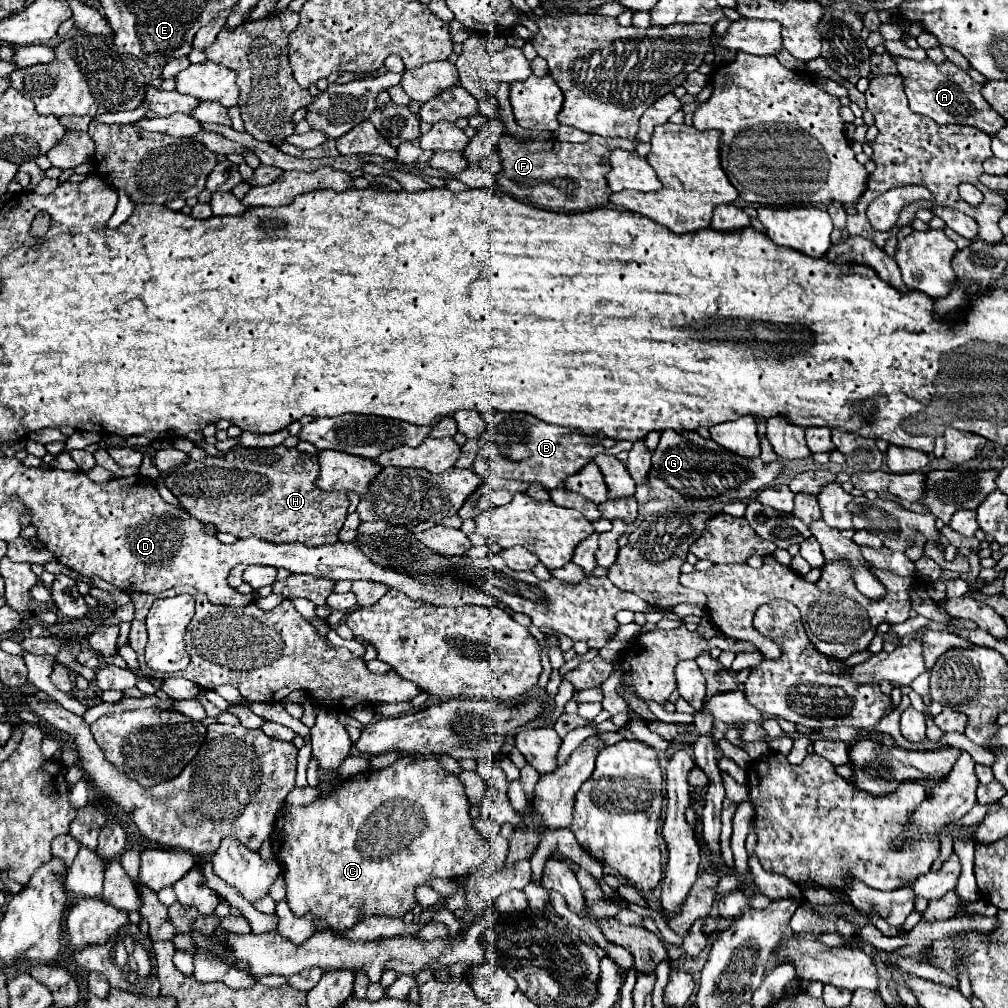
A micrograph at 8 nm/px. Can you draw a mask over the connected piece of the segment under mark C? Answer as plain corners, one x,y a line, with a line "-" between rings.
399,756
397,762
389,768
383,770
365,770
349,780
345,780
337,792
333,792
329,798
315,800
313,804
305,808
289,806
283,804
279,810
271,842
273,842
273,852
277,862
283,866
283,878
287,882
287,904
295,916
305,916
307,912
313,914
315,928
325,928
333,932
347,932
351,930
359,920
365,916
389,916
389,918
403,918
409,910
415,908
415,888
427,884
433,878
443,878
443,880
453,880
453,878
463,878
483,866
487,856
491,854
489,842
473,828
473,820
469,816
469,800
465,796
463,784
455,774
449,774
447,770
441,768
437,758
415,758
415,756

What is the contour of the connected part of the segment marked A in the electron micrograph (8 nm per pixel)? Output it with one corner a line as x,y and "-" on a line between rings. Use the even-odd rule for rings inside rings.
893,56
899,74
903,76
905,94
909,98
909,106
915,114
927,116
935,120
937,124
963,124
979,128
987,134
997,134
1007,122
983,100
981,96
981,84
973,82
971,76
963,70
959,70
955,64
933,64
929,58
923,62

